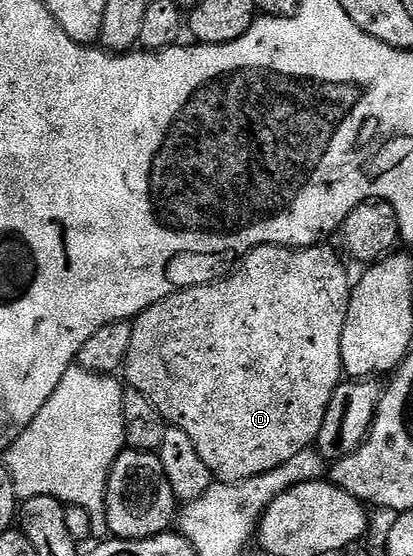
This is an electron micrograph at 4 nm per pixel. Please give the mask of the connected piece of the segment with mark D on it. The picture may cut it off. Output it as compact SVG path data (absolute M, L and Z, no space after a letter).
M327 244L302 248L257 246L242 255L238 265L222 280L206 282L204 286L191 286L188 290L178 290L176 294L170 294L165 300L141 312L139 317L131 322L133 340L129 340L129 352L122 368L122 373L127 374L126 385L141 392L141 396L148 398L153 408L161 412L168 424L176 426L181 432L185 432L185 436L189 436L189 441L193 443L193 448L197 448L201 460L205 460L205 468L209 468L214 481L240 482L249 476L261 476L261 472L270 472L272 468L278 468L279 465L285 464L285 460L297 456L297 452L310 450L319 441L321 424L325 424L329 400L344 377L341 332L345 332L352 285L353 278L347 275L342 260L327 247Z

